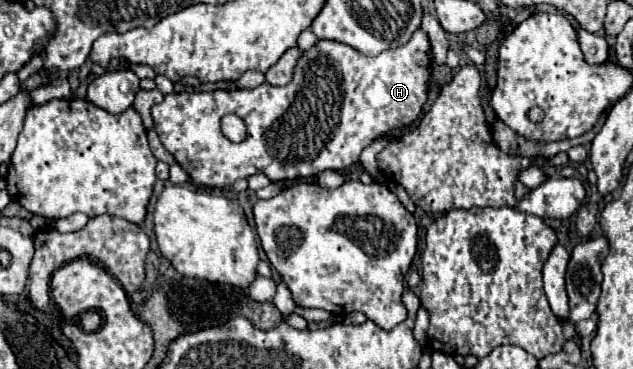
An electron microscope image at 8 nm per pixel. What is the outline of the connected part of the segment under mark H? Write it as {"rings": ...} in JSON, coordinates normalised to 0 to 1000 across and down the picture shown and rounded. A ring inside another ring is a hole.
{"rings":[[[668,79],[656,84],[646,117],[599,144],[596,154],[580,154],[551,122],[536,111],[504,111],[491,133],[479,138],[460,225],[434,236],[417,222],[403,241],[368,241],[368,247],[330,247],[330,252],[267,252],[261,268],[242,290],[239,312],[245,328],[245,355],[258,398],[280,431],[280,442],[295,463],[302,491],[321,507],[355,507],[368,501],[374,485],[390,485],[406,463],[434,491],[457,491],[472,480],[494,480],[507,463],[526,458],[539,463],[567,436],[570,409],[602,371],[605,360],[649,339],[668,279],[675,274],[675,220],[681,182],[681,127],[678,100]],[[359,306],[371,306],[390,339],[390,371],[381,388],[362,382],[349,360],[349,322]]]}

